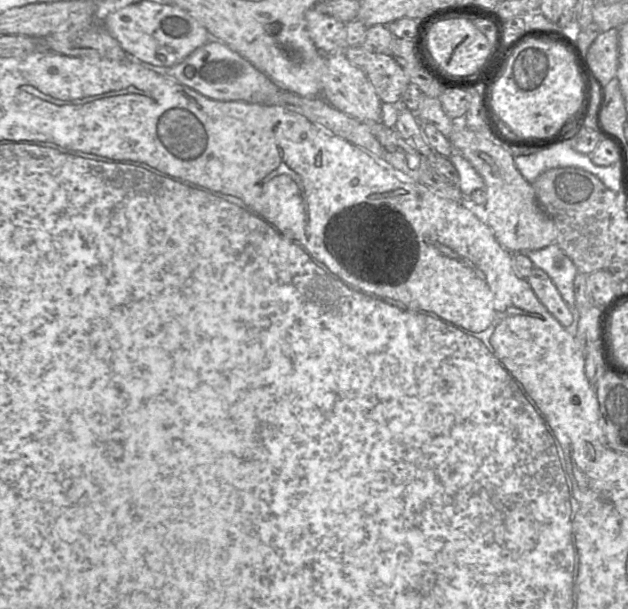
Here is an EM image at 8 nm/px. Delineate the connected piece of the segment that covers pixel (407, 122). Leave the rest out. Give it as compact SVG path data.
M408 109L400 110L393 128L424 156L432 152L442 156L450 156L455 153L447 137L433 125L421 124L416 115Z

